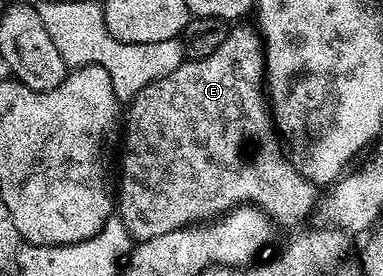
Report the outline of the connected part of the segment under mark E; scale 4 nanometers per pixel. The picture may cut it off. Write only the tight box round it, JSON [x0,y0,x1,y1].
[115,25,319,241]

